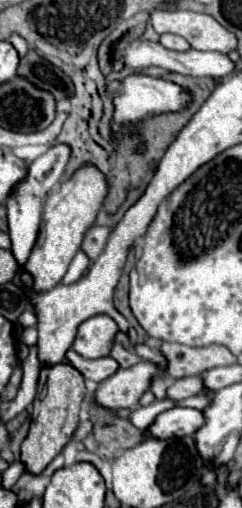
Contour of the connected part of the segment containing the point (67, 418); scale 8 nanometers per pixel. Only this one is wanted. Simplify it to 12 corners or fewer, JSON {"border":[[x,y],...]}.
{"border":[[40,369],[22,461],[40,475],[78,427],[84,377]]}

